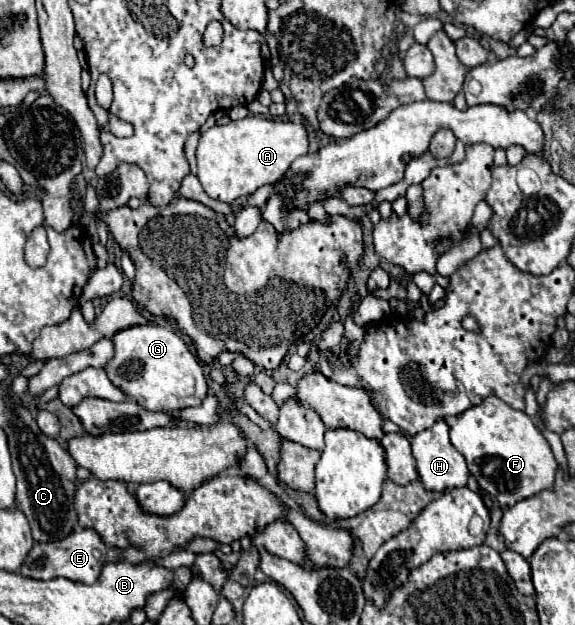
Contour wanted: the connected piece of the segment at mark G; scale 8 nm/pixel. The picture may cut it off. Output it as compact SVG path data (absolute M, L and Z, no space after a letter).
M138 325L126 327L112 337L114 357L104 365L108 379L120 387L128 399L134 399L148 411L180 411L196 407L206 397L206 377L196 355L184 343L184 337L170 327Z

